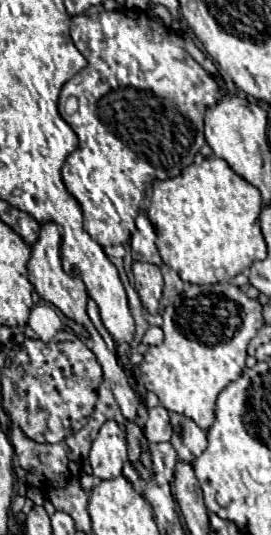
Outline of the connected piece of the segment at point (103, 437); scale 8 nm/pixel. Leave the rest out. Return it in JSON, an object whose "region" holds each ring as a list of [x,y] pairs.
{"region":[[[107,420],[101,426],[97,438],[93,440],[93,446],[89,452],[93,474],[101,480],[117,478],[117,476],[121,476],[125,458],[127,458],[125,430],[115,420]]]}

